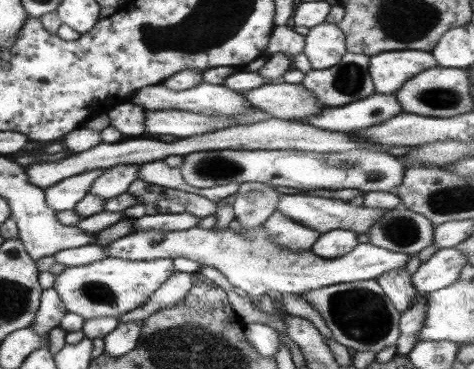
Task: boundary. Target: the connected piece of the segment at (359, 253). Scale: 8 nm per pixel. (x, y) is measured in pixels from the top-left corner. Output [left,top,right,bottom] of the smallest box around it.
[103,226,410,303]

